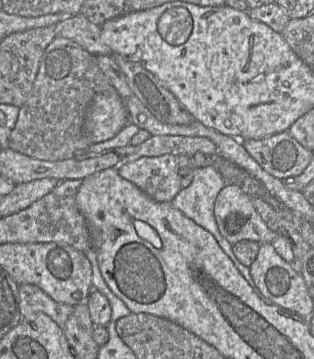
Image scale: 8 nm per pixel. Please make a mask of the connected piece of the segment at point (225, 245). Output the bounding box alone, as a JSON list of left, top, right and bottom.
[171,165,259,296]

